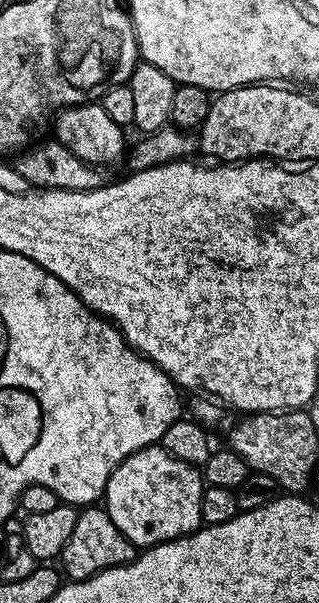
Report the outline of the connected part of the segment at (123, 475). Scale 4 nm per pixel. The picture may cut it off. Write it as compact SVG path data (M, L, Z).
M162 446L142 448L129 454L129 458L125 458L125 462L121 462L117 470L113 470L107 483L105 507L117 530L121 530L121 534L125 534L125 538L129 538L136 549L146 550L167 540L180 540L182 536L188 536L190 532L196 532L200 528L203 524L201 494L204 487L205 481L196 465L181 462L181 458L173 458L173 454L166 452Z

